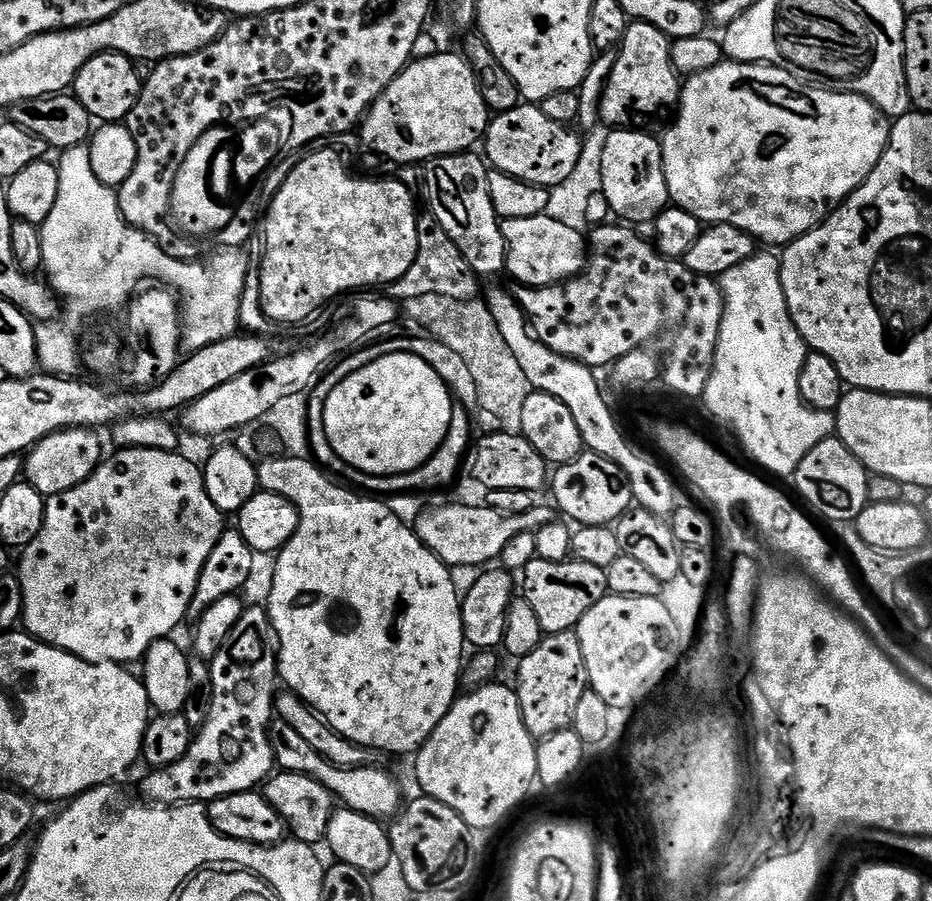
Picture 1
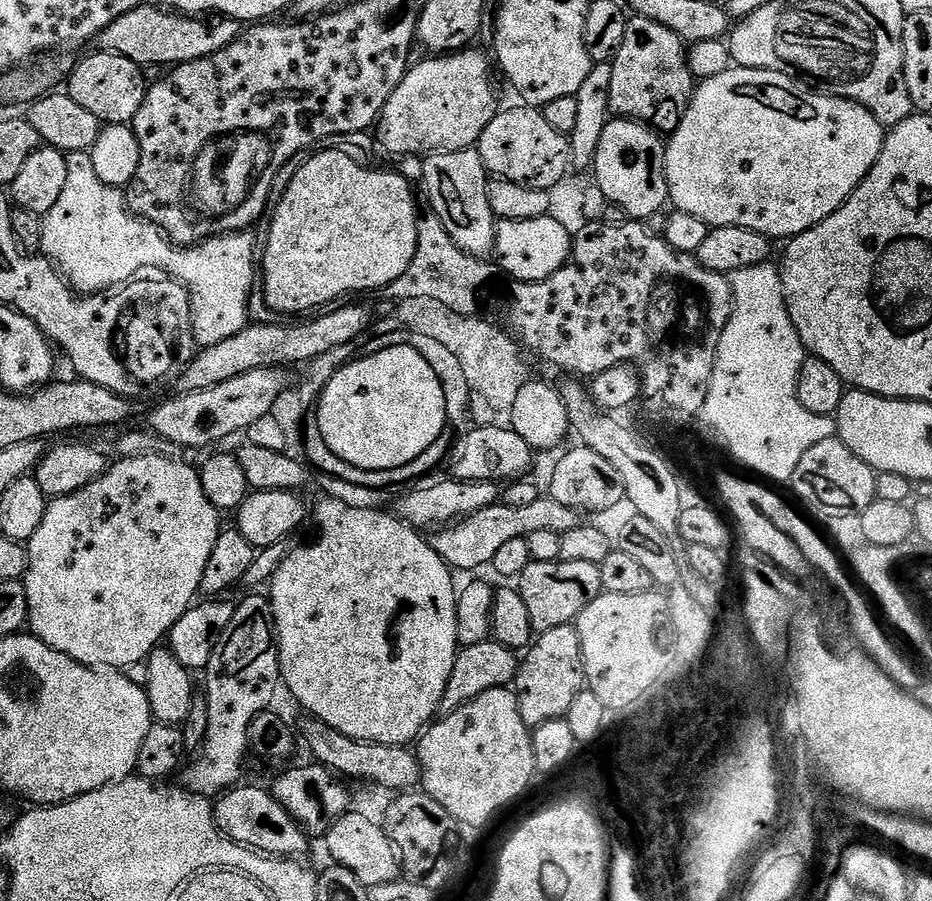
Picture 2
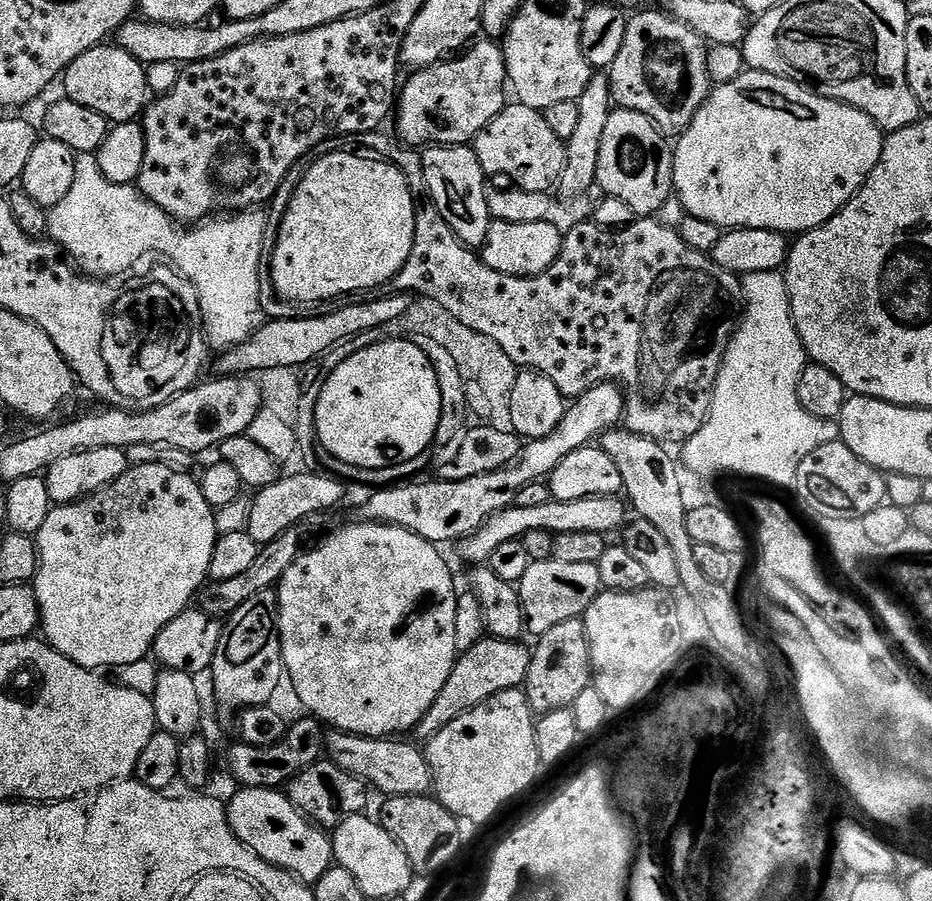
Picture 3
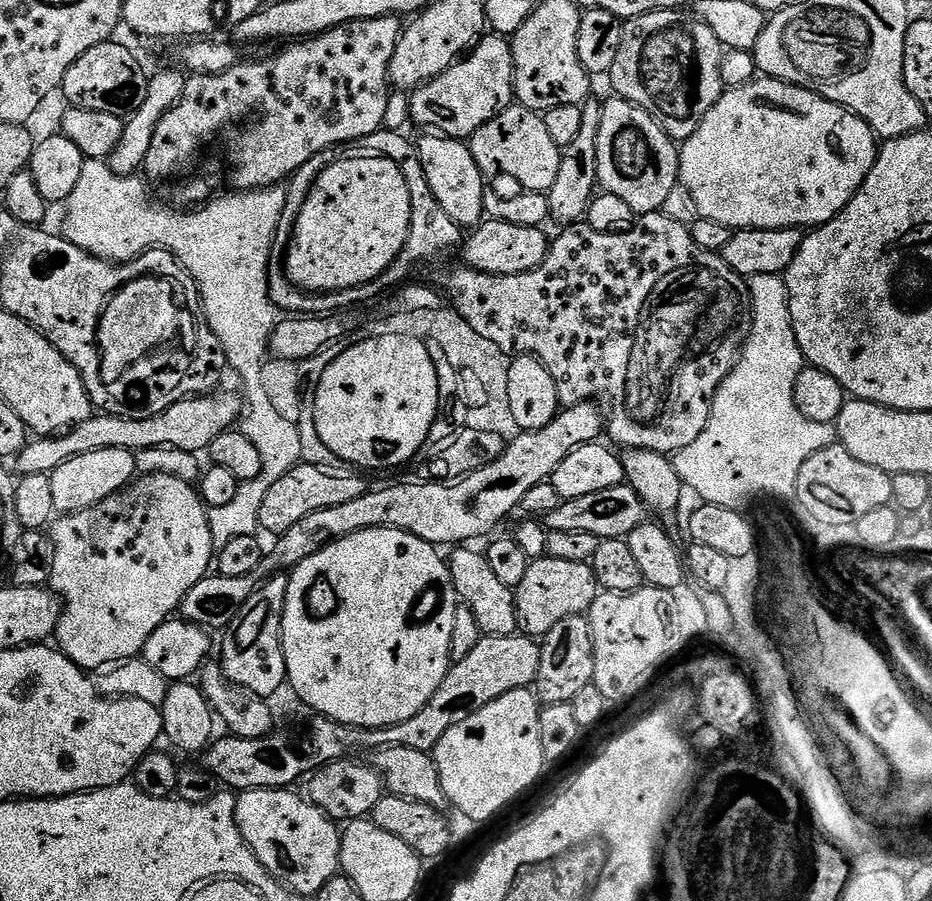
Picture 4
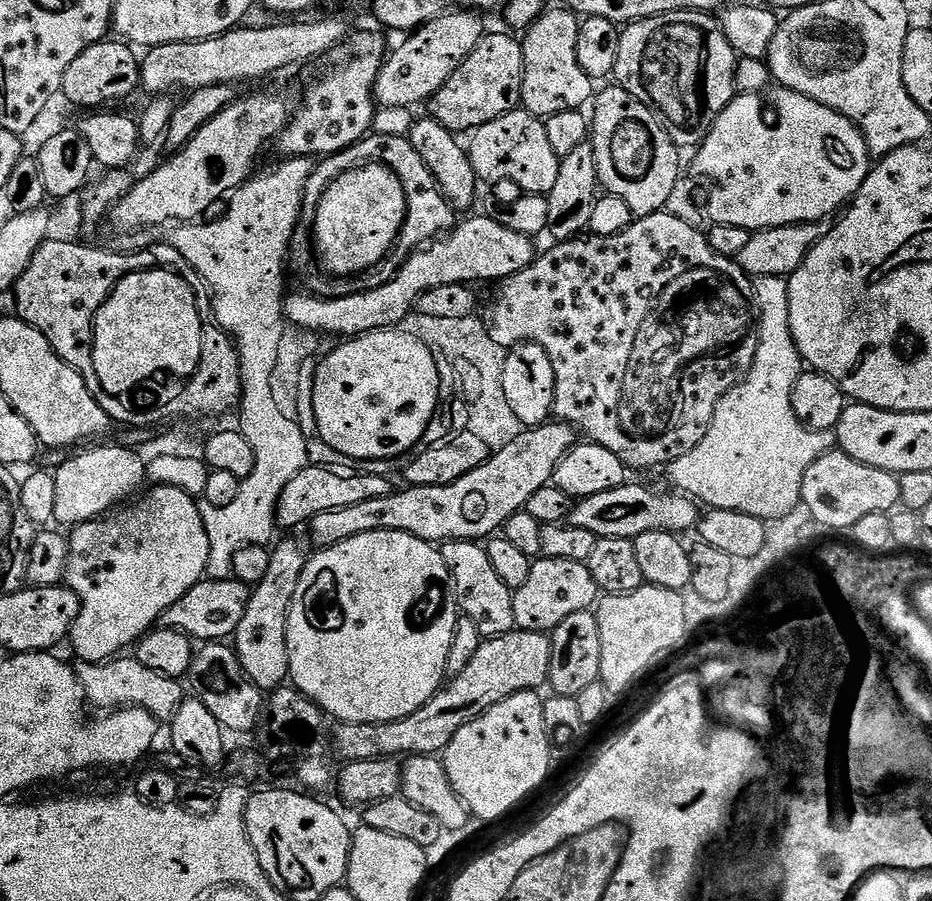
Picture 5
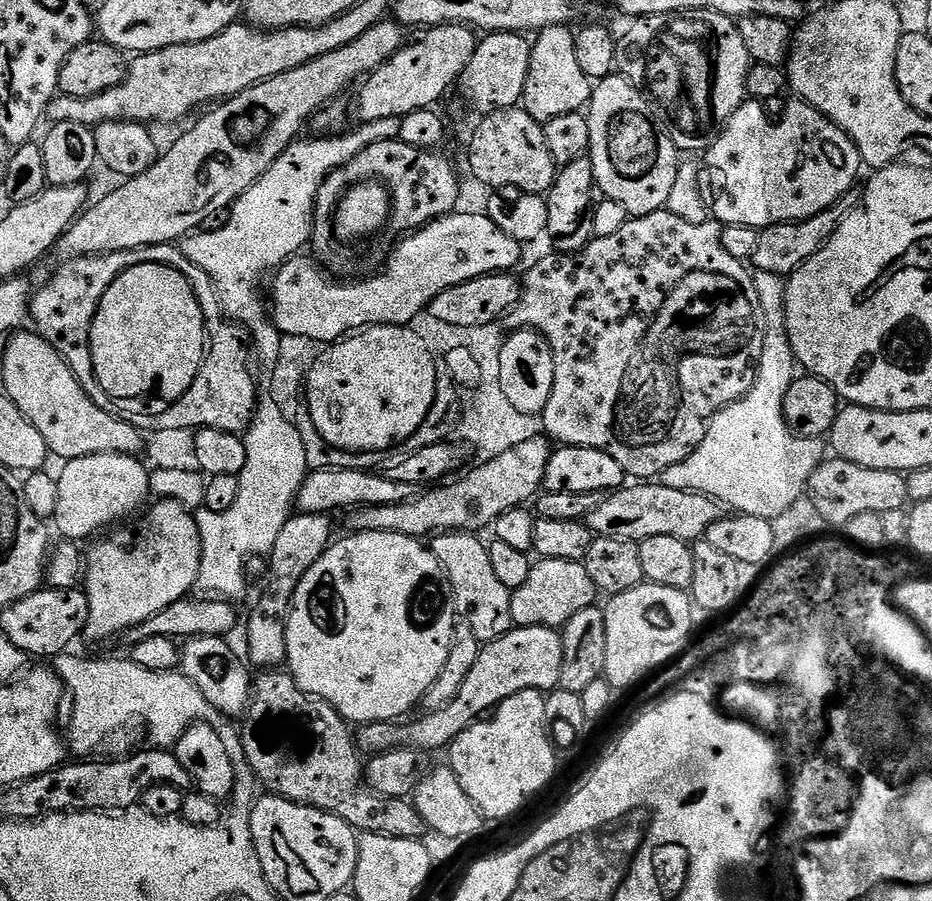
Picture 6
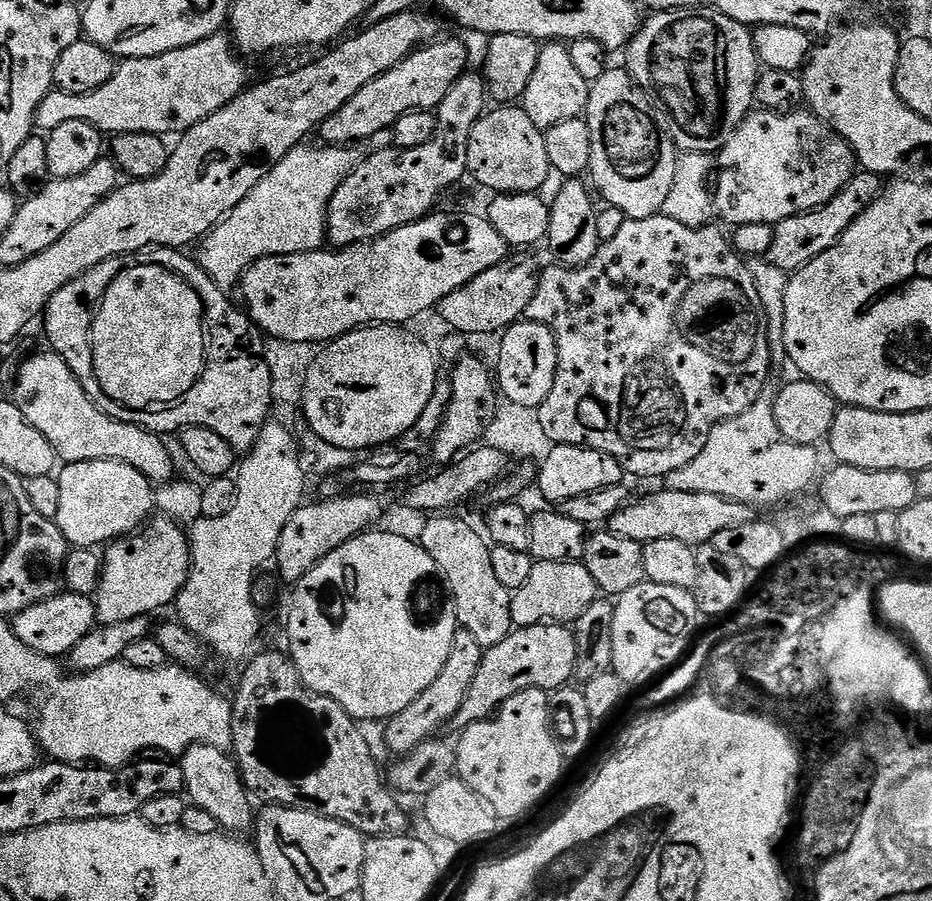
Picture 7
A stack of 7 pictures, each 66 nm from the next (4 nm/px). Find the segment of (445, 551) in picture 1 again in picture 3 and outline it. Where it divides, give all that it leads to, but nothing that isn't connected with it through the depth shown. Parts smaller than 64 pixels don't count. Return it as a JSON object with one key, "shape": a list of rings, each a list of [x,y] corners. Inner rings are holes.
{"shape":[[[595,496],[594,498],[578,498],[574,502],[562,502],[550,499],[542,506],[518,506],[513,504],[510,508],[498,510],[487,522],[473,532],[471,536],[464,537],[462,547],[464,556],[469,560],[469,565],[487,565],[490,554],[494,549],[505,542],[523,540],[530,530],[546,530],[553,534],[574,534],[574,530],[590,530],[611,534],[625,523],[624,508],[626,504],[620,496]]]}

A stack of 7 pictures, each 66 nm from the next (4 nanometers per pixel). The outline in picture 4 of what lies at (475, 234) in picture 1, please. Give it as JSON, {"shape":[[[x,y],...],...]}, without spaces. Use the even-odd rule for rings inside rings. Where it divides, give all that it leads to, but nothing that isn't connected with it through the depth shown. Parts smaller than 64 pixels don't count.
{"shape":[[[424,134],[418,140],[418,155],[422,162],[422,170],[426,170],[426,182],[430,182],[430,190],[434,190],[434,198],[461,229],[471,230],[485,219],[484,193],[486,177],[478,170],[478,162],[474,162],[474,154],[463,140],[452,140],[439,134]]]}

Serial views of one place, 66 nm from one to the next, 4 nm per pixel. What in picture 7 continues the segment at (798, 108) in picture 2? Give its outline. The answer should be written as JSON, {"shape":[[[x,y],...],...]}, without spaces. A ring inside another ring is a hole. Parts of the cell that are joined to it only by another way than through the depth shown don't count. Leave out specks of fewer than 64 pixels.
{"shape":[[[753,110],[738,126],[738,130],[724,144],[718,153],[718,180],[720,176],[720,185],[714,188],[714,208],[724,220],[729,220],[732,226],[738,224],[749,224],[750,222],[762,222],[763,224],[771,224],[775,226],[778,222],[782,222],[786,218],[790,218],[799,212],[812,212],[818,206],[822,206],[826,202],[830,202],[830,198],[834,198],[845,186],[850,182],[850,178],[857,171],[858,165],[856,157],[852,154],[852,147],[837,134],[829,125],[823,124],[814,113],[810,110],[788,110],[783,114],[778,112],[769,112],[767,110]]]}

